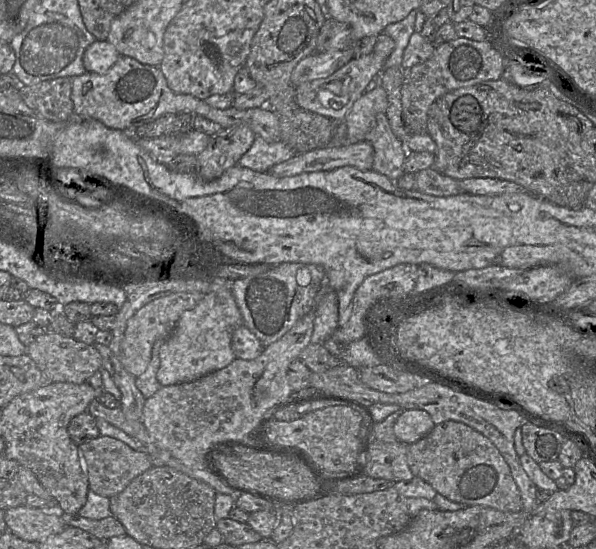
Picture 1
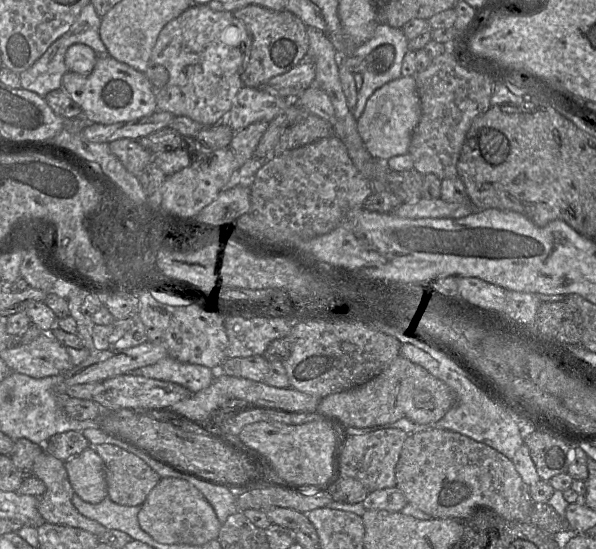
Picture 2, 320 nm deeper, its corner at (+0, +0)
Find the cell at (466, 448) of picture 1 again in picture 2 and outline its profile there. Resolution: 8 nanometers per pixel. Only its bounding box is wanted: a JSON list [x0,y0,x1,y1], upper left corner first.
[395,428,534,521]

